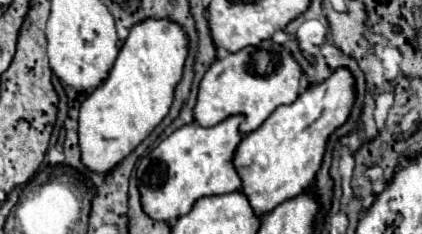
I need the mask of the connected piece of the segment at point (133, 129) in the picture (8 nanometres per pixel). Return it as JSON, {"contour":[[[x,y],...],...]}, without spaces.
{"contour":[[[146,19],[132,27],[130,37],[126,39],[120,55],[108,75],[108,79],[80,105],[80,127],[78,127],[78,145],[82,165],[98,175],[108,175],[118,163],[122,163],[168,115],[172,105],[174,87],[182,77],[182,67],[188,55],[188,39],[180,25],[166,19]]]}

